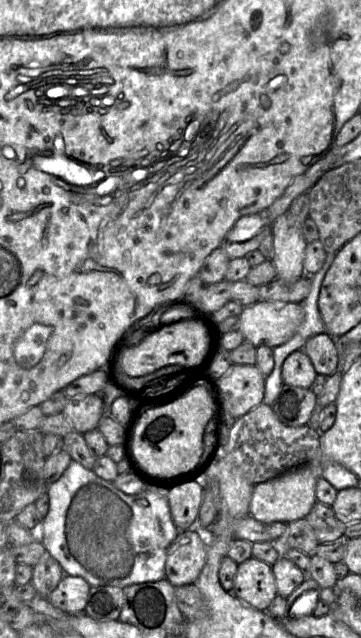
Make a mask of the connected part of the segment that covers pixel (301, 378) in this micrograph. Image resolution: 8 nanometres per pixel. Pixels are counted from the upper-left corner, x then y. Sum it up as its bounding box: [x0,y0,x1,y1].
[281,349,316,388]

